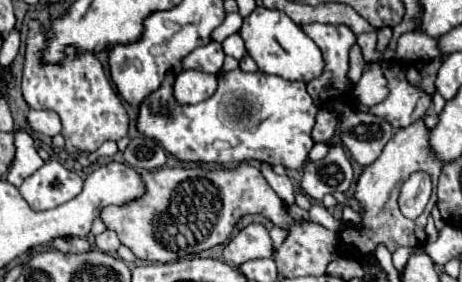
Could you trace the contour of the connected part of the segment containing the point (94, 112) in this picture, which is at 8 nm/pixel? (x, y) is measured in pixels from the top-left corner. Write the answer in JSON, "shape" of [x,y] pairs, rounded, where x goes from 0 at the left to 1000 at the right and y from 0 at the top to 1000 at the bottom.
{"shape":[[[63,74],[54,138],[54,230],[50,230],[50,344],[67,387],[119,394],[132,422],[132,479],[141,486],[145,543],[201,543],[223,500],[258,500],[275,479],[279,415],[245,323],[223,230],[201,188],[175,188],[162,167],[141,167],[141,202],[128,223],[97,223],[102,103],[80,74]]]}

